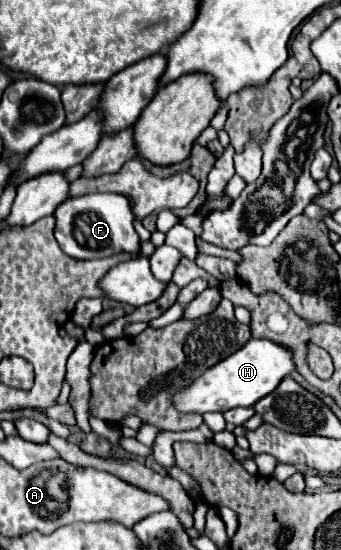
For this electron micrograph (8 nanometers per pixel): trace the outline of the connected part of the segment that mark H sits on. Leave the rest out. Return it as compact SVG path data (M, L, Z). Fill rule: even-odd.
M250 339L242 349L238 349L234 355L226 357L224 361L216 363L216 367L210 367L200 377L192 379L188 385L180 387L172 395L172 405L180 413L212 413L212 411L228 411L234 407L252 407L258 399L272 393L280 379L284 379L290 371L294 371L292 353L276 345L268 339Z

